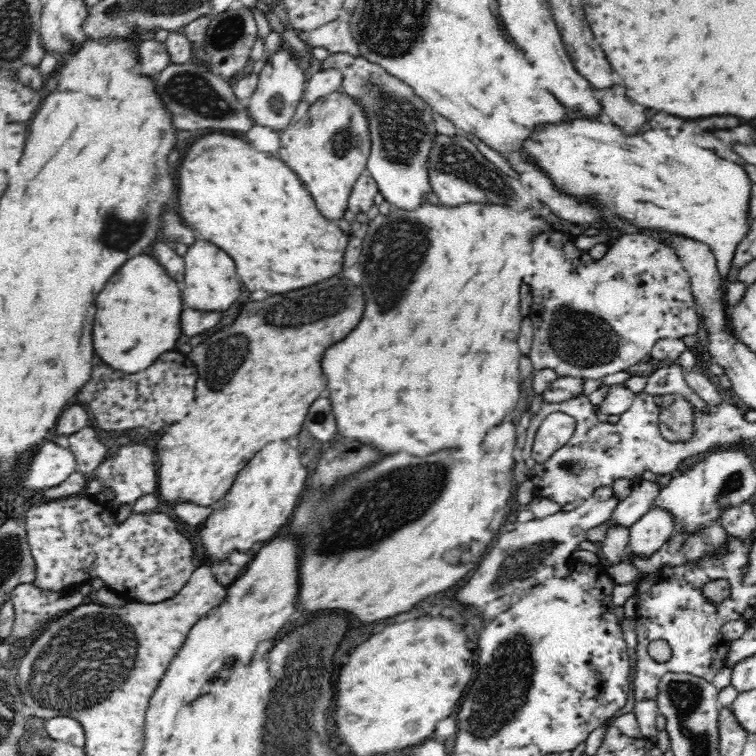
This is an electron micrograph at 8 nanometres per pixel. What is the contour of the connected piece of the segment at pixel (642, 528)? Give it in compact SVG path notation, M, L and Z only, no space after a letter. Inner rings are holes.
M651 508L638 522L629 528L630 550L636 556L648 558L656 550L668 542L672 534L676 533L678 522L663 508Z

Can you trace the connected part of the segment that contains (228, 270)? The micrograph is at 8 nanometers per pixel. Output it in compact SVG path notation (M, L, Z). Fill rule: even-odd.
M196 240L182 254L185 262L185 273L181 284L181 300L185 307L203 310L204 312L226 312L242 292L242 281L236 272L235 262L227 252L216 245Z

